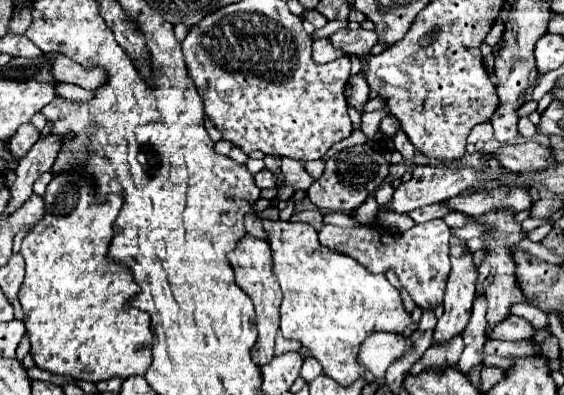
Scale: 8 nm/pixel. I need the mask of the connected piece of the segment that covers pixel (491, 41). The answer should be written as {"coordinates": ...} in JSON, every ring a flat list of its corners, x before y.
{"coordinates":[[499,16,499,18,495,20,495,24,491,26,485,42,487,42,489,46,495,46,495,44,501,40,501,36,503,36,503,28,505,28,505,24,503,24,503,20,501,20,501,16]]}

